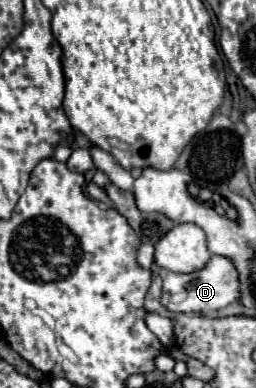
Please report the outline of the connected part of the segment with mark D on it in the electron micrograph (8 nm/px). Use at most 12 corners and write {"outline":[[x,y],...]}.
{"outline":[[213,255],[201,271],[167,273],[161,303],[213,315],[239,299],[233,263]]}

